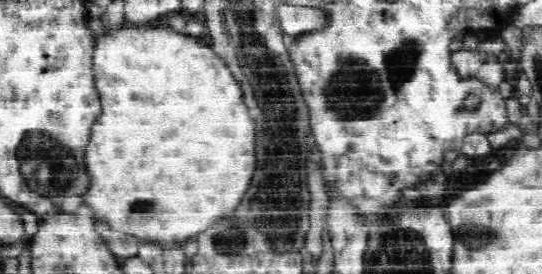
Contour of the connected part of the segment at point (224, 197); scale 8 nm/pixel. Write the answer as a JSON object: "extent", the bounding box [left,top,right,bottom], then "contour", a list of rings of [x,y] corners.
{"extent":[81,19,255,250],"contour":[[[124,19],[124,23],[116,28],[105,28],[105,31],[94,33],[91,60],[95,89],[101,99],[101,115],[89,127],[89,141],[85,145],[85,155],[83,155],[85,173],[89,175],[89,185],[85,189],[85,195],[81,195],[81,201],[83,201],[81,205],[93,209],[96,221],[103,221],[111,229],[135,236],[141,242],[161,243],[165,245],[163,247],[165,250],[179,245],[187,237],[195,237],[197,231],[201,233],[203,229],[207,229],[217,217],[221,217],[227,211],[233,211],[239,205],[243,191],[247,191],[249,177],[255,167],[254,120],[249,117],[249,110],[241,99],[239,85],[213,49],[199,43],[197,37],[173,31],[169,26],[135,24]]]}

